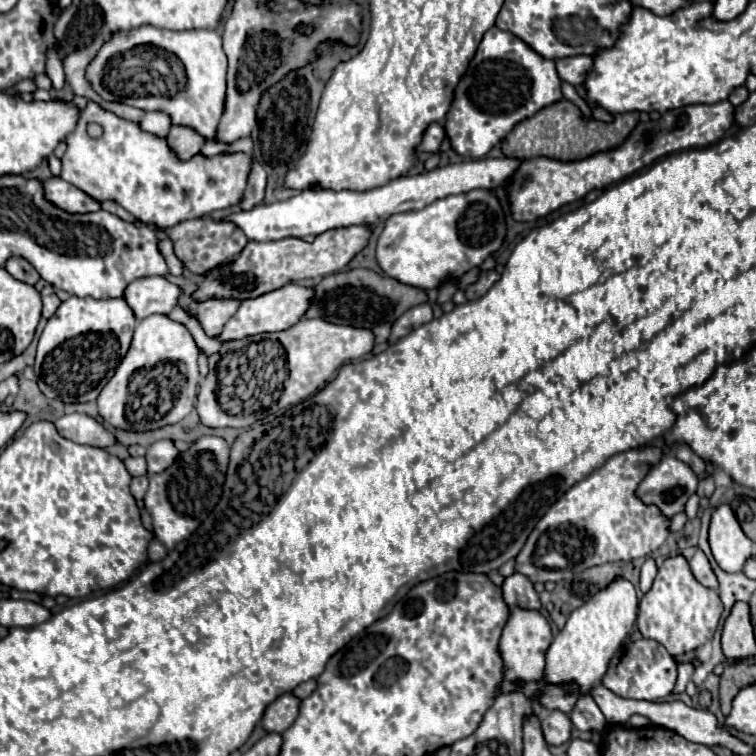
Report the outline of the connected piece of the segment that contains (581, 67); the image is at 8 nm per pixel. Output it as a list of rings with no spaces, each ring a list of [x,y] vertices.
[[[568,56],[568,58],[556,60],[556,70],[560,80],[570,82],[574,86],[582,84],[582,78],[590,72],[590,66],[592,66],[590,56]]]

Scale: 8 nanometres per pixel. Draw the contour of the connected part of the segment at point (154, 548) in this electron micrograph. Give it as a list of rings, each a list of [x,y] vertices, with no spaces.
[[[156,538],[150,542],[148,546],[148,556],[152,562],[160,562],[164,556],[166,556],[166,548],[162,546],[162,542],[158,542]]]

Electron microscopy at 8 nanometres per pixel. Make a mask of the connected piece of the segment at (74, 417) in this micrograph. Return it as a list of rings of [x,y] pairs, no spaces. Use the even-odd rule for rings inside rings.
[[[66,414],[54,422],[60,436],[76,442],[76,444],[88,444],[96,448],[106,448],[116,442],[116,438],[104,430],[102,424],[98,424],[94,418],[86,414]]]

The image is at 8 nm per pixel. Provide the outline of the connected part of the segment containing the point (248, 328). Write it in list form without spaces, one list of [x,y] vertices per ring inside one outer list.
[[[286,284],[282,286],[282,290],[274,290],[270,294],[264,294],[262,298],[250,298],[246,302],[240,304],[238,312],[226,322],[220,340],[240,340],[252,334],[260,334],[260,332],[280,332],[280,330],[288,330],[292,328],[302,316],[304,312],[310,308],[314,298],[314,288],[306,288],[300,284]]]

